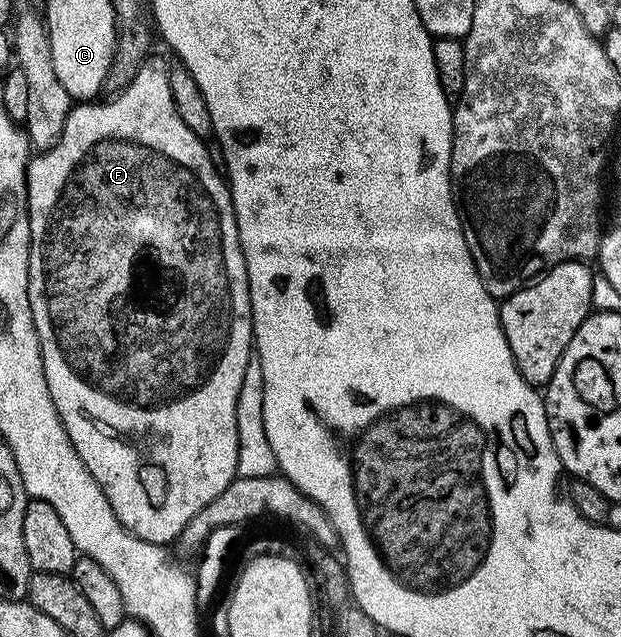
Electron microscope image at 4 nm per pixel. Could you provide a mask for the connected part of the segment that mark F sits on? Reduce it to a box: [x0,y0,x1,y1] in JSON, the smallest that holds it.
[25,57,255,545]

